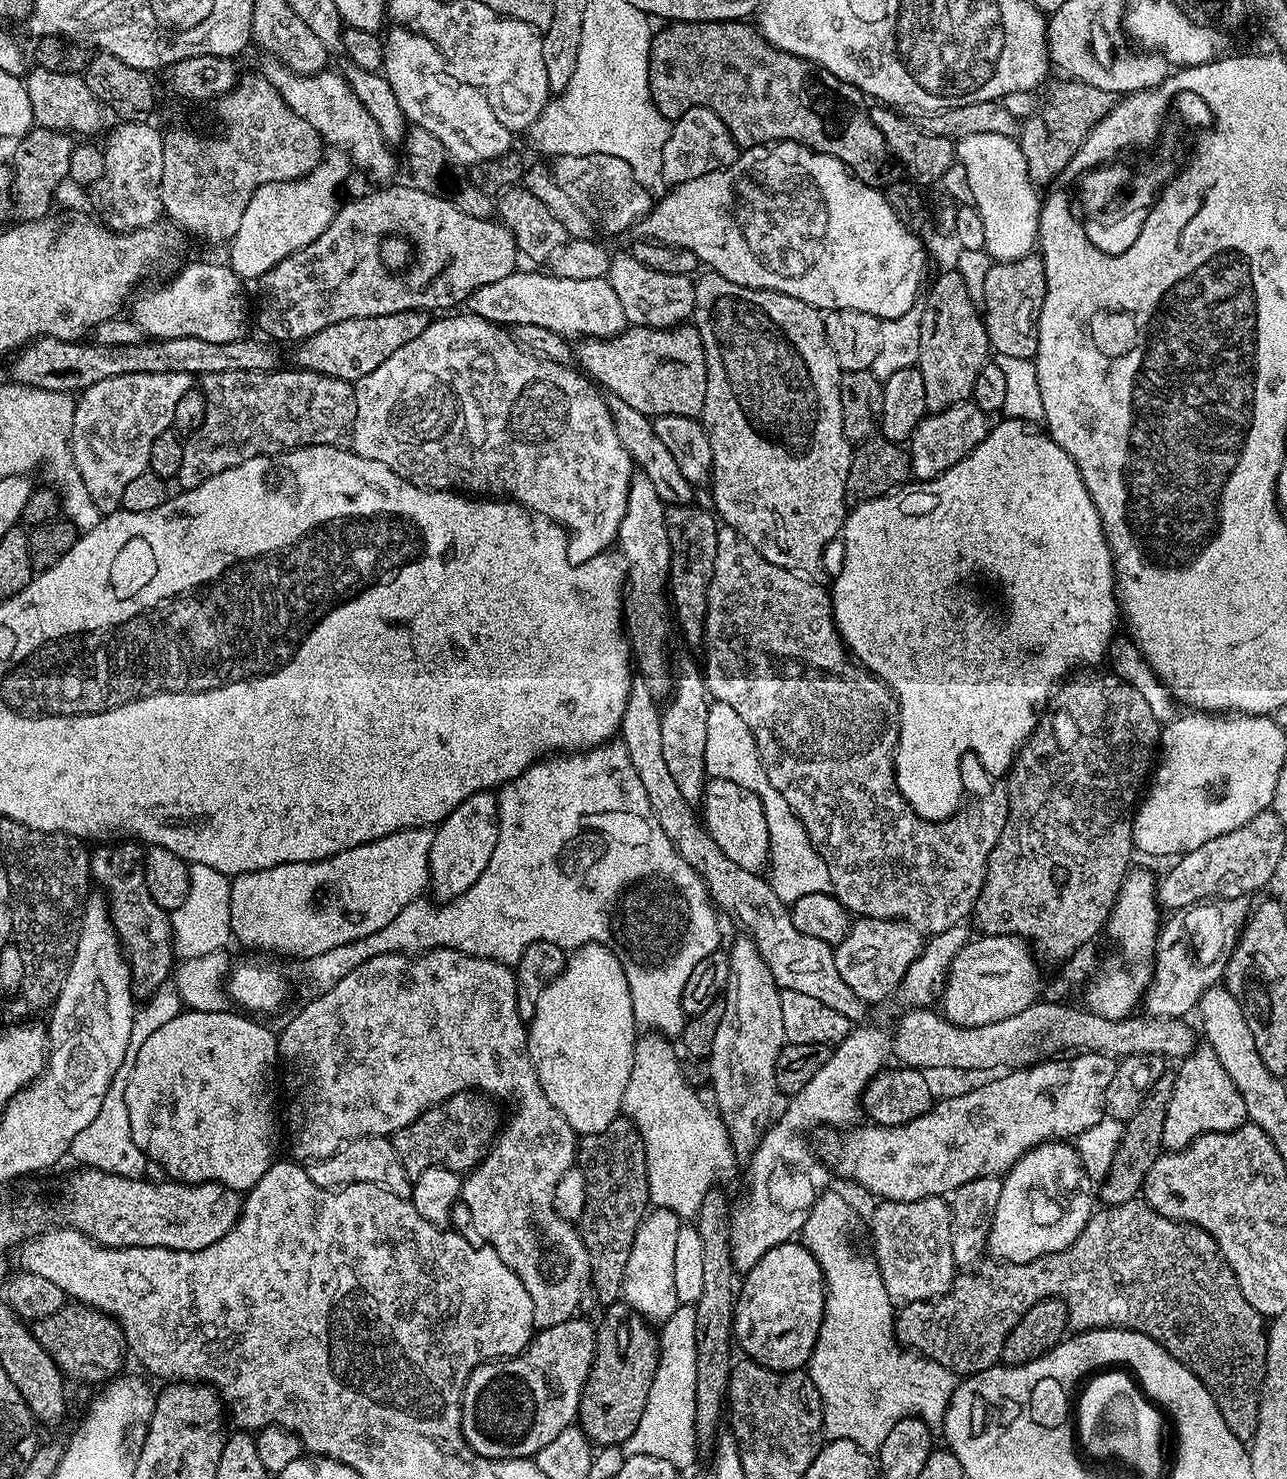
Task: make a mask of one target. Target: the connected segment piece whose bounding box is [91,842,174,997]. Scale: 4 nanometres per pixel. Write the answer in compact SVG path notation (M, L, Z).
M116 842L113 848L104 848L108 846L100 846L100 848L91 853L91 879L101 884L105 888L103 891L106 893L106 899L108 902L108 913L112 915L112 925L116 927L116 937L120 939L120 946L124 950L125 956L128 957L128 968L132 972L132 991L137 997L148 996L151 992L156 992L164 983L169 983L170 977L174 972L174 953L172 948L172 932L171 932L171 918L169 913L164 911L162 906L158 906L158 902L154 902L154 898L150 898L150 886L146 886L146 874L144 873L144 853L145 849L136 842Z

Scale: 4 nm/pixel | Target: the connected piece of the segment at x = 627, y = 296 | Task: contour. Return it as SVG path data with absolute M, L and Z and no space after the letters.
M613 253L608 262L606 279L618 295L627 323L633 327L679 327L692 315L696 288L695 281L689 276L648 268L631 253Z

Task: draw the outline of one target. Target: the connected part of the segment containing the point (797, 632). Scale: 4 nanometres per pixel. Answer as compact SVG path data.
M724 526L720 528L718 534L718 554L714 558L714 578L710 578L710 590L708 591L708 605L706 606L706 622L704 623L704 642L702 645L702 653L704 652L704 660L702 664L702 671L704 674L704 684L708 688L709 697L713 701L725 700L728 703L728 708L741 720L743 727L752 736L754 745L754 752L760 755L760 769L759 771L770 782L770 786L774 786L774 790L778 790L778 794L782 794L782 798L786 798L786 802L790 806L790 810L794 810L796 818L802 822L802 826L806 830L806 834L810 838L812 845L818 850L818 854L826 862L826 866L830 870L830 882L832 883L832 892L837 900L842 902L842 906L848 909L849 913L855 914L857 917L869 916L870 918L882 918L883 920L903 920L905 924L909 924L911 928L916 929L921 934L927 934L929 937L938 935L942 930L950 930L955 924L964 924L965 921L973 915L976 907L976 899L984 885L986 878L986 866L990 854L994 850L994 846L998 842L998 838L1002 834L1002 830L1008 821L1008 794L1003 787L997 788L992 786L988 789L987 795L983 798L977 799L974 804L961 807L955 816L951 816L948 820L923 820L910 805L902 798L902 794L896 785L896 743L900 737L900 707L896 701L896 695L891 692L888 686L877 676L871 675L866 668L860 667L859 663L846 651L843 640L840 639L836 630L836 620L832 617L832 597L829 589L824 588L820 584L815 584L815 579L805 578L799 572L791 572L782 566L774 566L770 562L766 562L766 558L762 558L762 554L758 554L758 550L754 550L754 546L750 546L750 542L746 542L741 536L732 528Z

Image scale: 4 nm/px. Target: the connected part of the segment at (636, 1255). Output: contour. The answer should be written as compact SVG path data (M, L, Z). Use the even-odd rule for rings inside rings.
M653 1207L634 1234L630 1258L626 1262L623 1303L629 1304L639 1316L656 1326L668 1320L681 1305L678 1294L674 1294L674 1249L680 1227L682 1219L679 1214L670 1209Z

